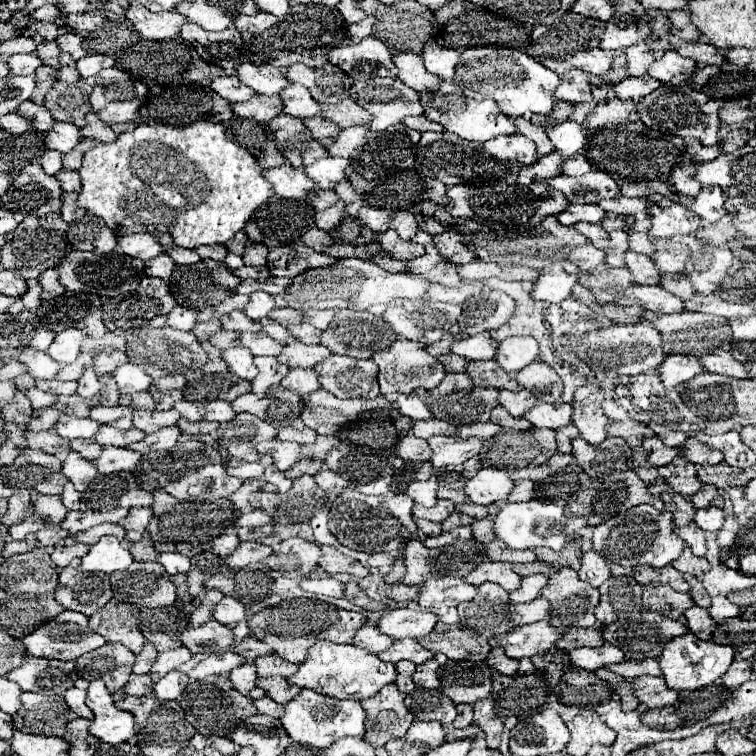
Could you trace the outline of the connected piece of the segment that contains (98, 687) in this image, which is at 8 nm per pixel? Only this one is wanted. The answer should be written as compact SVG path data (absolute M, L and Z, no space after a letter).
M102 680L90 682L86 704L94 712L94 720L90 724L92 736L98 736L108 744L122 744L136 736L134 714L114 706L114 696L106 684L102 684Z

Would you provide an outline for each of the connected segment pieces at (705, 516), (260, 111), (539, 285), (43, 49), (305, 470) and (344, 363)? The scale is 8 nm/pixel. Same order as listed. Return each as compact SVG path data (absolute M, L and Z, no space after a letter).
M716 506L696 510L696 516L694 516L694 522L696 522L702 530L706 530L706 532L720 530L720 528L724 526L724 520L726 520L724 510L722 510L722 508L716 508Z
M256 94L248 102L232 104L232 110L240 118L254 118L258 122L270 122L274 116L282 112L282 100Z
M556 262L540 270L540 278L532 286L532 296L544 302L562 302L572 296L572 288L578 284L578 266L572 262Z
M36 38L38 40L38 50L36 50L36 56L42 58L44 64L48 66L54 66L54 68L60 68L60 46L56 42L46 42L44 38Z
M304 458L304 460L300 460L294 468L290 468L290 470L286 472L286 476L290 476L292 480L294 480L294 478L298 478L298 476L304 476L304 474L314 476L314 474L318 474L322 468L324 468L324 462L322 462L322 460Z
M330 356L316 368L324 390L338 398L376 398L378 366L372 360L356 360L350 356Z

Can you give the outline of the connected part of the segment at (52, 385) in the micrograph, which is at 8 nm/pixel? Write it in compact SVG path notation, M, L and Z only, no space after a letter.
M38 380L36 386L46 392L54 392L60 396L72 396L78 388L76 382L62 382L62 380Z

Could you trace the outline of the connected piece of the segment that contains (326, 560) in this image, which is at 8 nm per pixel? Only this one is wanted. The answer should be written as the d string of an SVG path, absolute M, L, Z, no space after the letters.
M324 546L322 558L320 558L320 566L326 572L346 572L346 574L352 574L354 578L370 576L370 570L364 568L358 560L354 560L350 556L344 556L336 548L326 548L326 546Z

